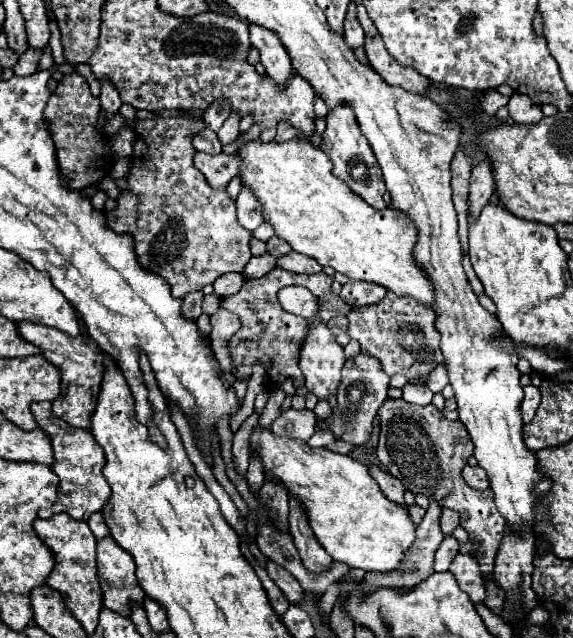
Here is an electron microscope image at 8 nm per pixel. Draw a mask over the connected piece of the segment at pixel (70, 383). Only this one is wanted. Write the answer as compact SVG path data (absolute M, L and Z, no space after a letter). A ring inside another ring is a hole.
M29 320L17 322L17 330L21 332L21 338L37 348L41 348L41 356L55 364L55 368L61 372L61 394L57 400L53 400L53 416L63 418L67 424L75 428L89 430L89 418L93 414L93 408L97 406L97 394L103 378L103 360L105 354L99 350L99 346L91 338L71 338L65 332L43 326L43 324L33 324Z

